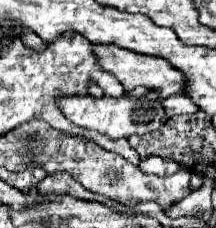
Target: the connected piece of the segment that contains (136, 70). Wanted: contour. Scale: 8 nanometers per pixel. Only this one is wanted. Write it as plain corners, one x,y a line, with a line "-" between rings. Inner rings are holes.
92,45
92,53
98,59
100,69
112,73
124,87
124,91
132,91
134,87
142,85
146,89
160,89
160,101
164,101
166,97
174,95
174,93
184,93
184,77
178,69
174,69
166,59
160,57
148,57
148,55
140,55
116,45

